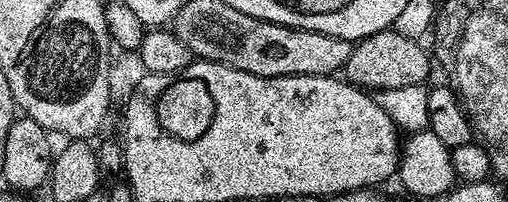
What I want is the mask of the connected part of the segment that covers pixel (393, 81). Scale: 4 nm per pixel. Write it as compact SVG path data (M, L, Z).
M396 29L381 30L353 43L354 51L344 67L345 81L367 92L388 88L408 88L423 85L430 74L432 58L417 38L409 38Z

